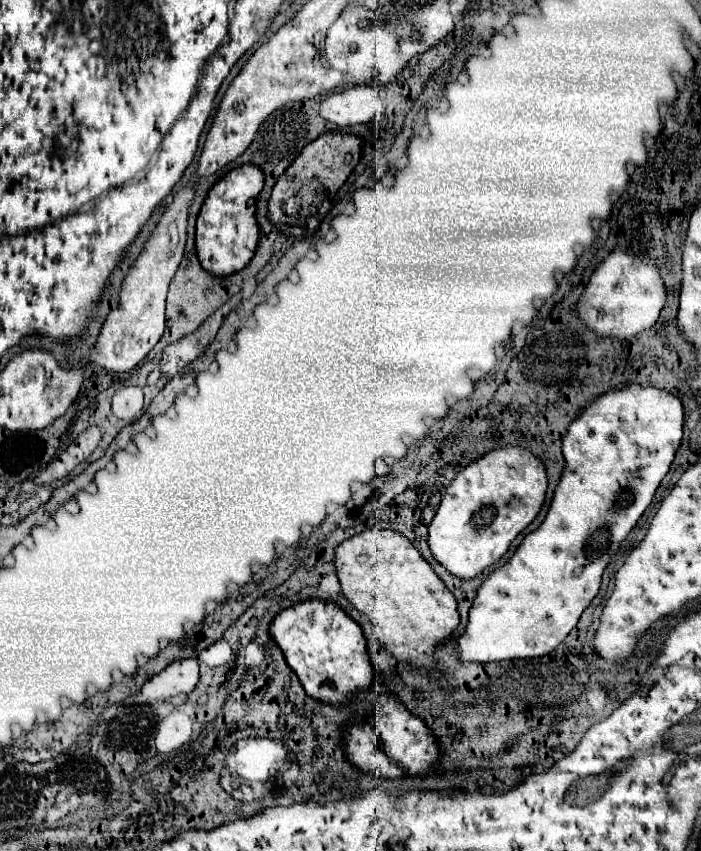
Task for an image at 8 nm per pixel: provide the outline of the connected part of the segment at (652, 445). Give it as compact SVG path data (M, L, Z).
M629 384L629 386L621 388L621 390L603 394L593 404L589 404L575 422L571 422L569 434L565 434L565 438L563 438L565 468L563 468L561 480L559 480L559 484L555 488L555 496L553 496L553 502L549 506L547 518L543 520L543 524L535 532L531 532L529 536L523 538L521 546L515 550L515 554L509 558L509 562L503 568L497 568L495 572L491 572L489 578L477 590L475 602L473 602L473 606L469 610L469 624L467 624L465 632L457 638L455 656L457 656L459 662L485 664L485 662L501 662L501 660L515 660L515 658L539 658L539 656L545 656L551 650L555 650L567 638L567 634L577 626L577 622L581 618L581 612L597 596L599 584L601 584L601 574L603 574L605 566L609 564L611 556L619 550L621 540L625 540L625 536L631 532L631 528L635 526L635 522L641 518L641 514L651 504L651 500L655 496L655 490L659 488L661 480L669 472L669 466L671 466L671 462L675 458L675 452L677 452L677 448L681 444L681 436L683 436L683 406L681 406L681 400L677 396L665 392L665 390L643 388L639 384Z

